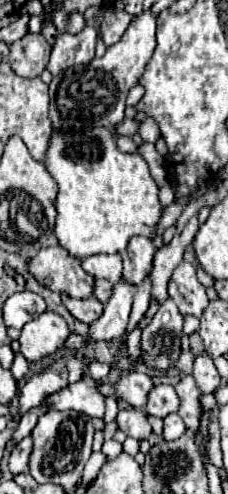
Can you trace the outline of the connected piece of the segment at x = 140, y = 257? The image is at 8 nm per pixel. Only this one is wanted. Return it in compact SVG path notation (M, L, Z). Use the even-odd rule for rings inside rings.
M133 237L129 241L129 247L121 253L123 257L123 279L129 279L129 283L133 283L135 287L149 277L151 269L153 269L153 255L155 255L155 247L153 241L147 237Z

